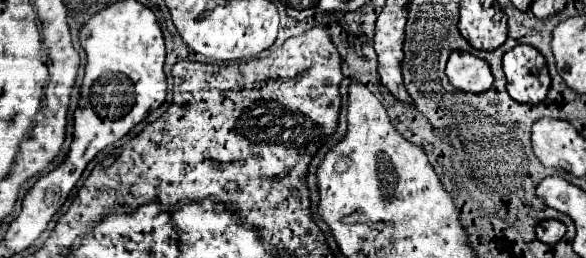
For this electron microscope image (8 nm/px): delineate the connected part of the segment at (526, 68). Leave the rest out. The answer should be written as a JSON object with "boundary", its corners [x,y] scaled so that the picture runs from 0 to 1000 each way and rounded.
{"boundary":[[[882,174],[858,213],[865,360],[886,399],[923,399],[937,353],[940,298],[927,213],[906,174]]]}

